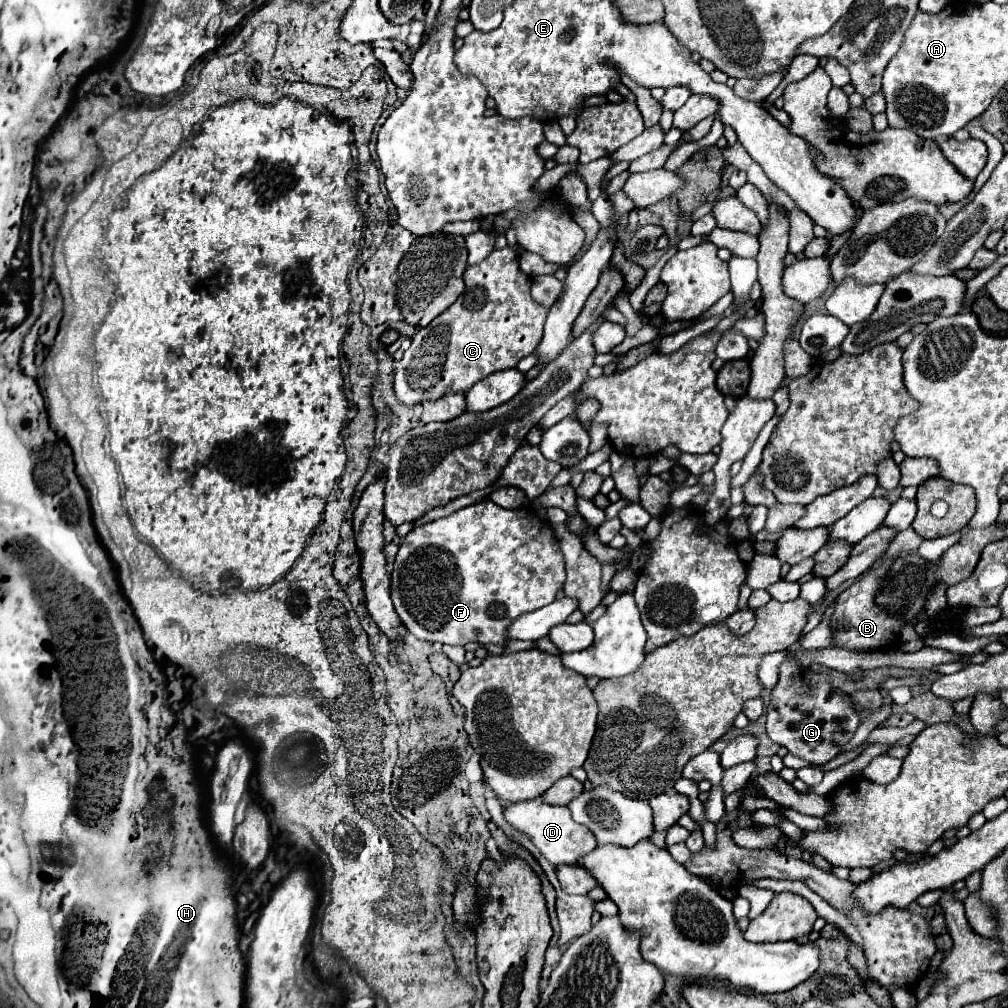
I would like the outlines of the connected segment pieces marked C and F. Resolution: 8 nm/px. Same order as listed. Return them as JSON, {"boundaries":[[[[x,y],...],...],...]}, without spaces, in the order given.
{"boundaries":[[[[511,247],[493,249],[481,263],[463,273],[465,293],[431,325],[419,329],[395,367],[395,393],[403,405],[437,399],[443,393],[465,393],[489,373],[517,367],[543,337],[547,307],[531,297],[531,277],[519,269]]],[[[483,499],[481,503],[475,503],[471,507],[463,507],[459,511],[455,511],[449,517],[431,521],[427,525],[421,525],[417,529],[413,529],[405,541],[399,547],[397,559],[393,563],[393,573],[391,573],[391,599],[395,605],[395,611],[401,619],[401,623],[407,627],[407,631],[411,635],[415,635],[421,641],[429,641],[429,643],[443,643],[443,645],[467,645],[467,643],[481,643],[481,645],[501,645],[505,641],[505,631],[511,625],[513,619],[517,619],[523,613],[529,613],[533,609],[539,609],[543,605],[549,605],[551,601],[555,601],[557,591],[563,587],[565,583],[565,561],[563,561],[563,553],[559,549],[559,539],[555,537],[555,533],[551,533],[551,525],[545,517],[541,517],[537,511],[523,511],[523,509],[503,509],[499,505],[495,505],[491,499]]]]}

